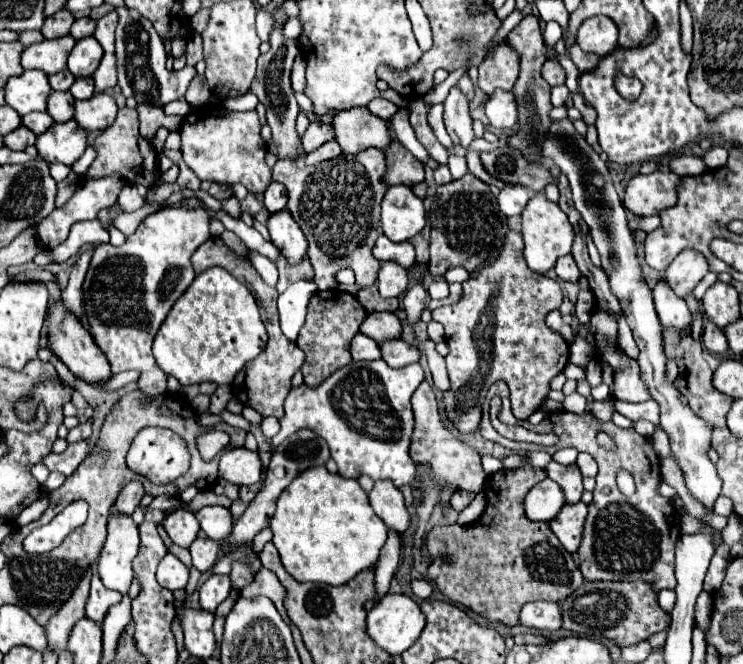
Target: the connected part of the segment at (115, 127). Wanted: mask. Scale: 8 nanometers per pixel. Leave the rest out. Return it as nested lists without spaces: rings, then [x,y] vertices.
[[[122,108],[118,110],[118,116],[114,120],[114,124],[110,128],[106,128],[104,132],[100,132],[100,136],[94,140],[94,148],[98,152],[94,164],[88,170],[88,178],[96,178],[96,176],[110,176],[114,172],[122,174],[124,178],[128,178],[128,170],[140,172],[142,166],[142,150],[152,150],[148,148],[148,142],[144,142],[144,138],[138,132],[138,112],[134,108]]]

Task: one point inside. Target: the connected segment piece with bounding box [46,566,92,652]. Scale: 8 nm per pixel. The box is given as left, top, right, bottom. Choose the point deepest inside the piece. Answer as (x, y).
(60, 624)

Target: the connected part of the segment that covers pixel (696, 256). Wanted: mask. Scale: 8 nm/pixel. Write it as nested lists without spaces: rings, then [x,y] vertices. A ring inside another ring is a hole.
[[[682,250],[664,272],[664,282],[676,296],[686,298],[694,286],[708,274],[706,258],[694,250]]]

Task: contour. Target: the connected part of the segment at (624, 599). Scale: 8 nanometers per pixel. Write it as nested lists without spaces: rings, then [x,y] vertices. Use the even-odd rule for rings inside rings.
[[[584,582],[574,594],[570,594],[562,604],[562,628],[584,634],[584,636],[604,636],[614,640],[618,646],[632,646],[640,640],[662,632],[670,624],[668,612],[658,606],[658,594],[648,582]]]

